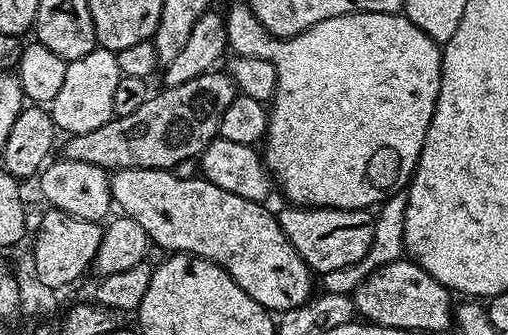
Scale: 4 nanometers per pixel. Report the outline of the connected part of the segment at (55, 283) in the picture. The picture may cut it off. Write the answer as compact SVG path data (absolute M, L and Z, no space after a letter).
M53 207L45 210L42 222L38 225L38 234L34 237L34 266L32 272L36 279L44 283L50 291L62 289L73 281L78 281L94 264L96 251L100 251L100 239L103 226L97 221L76 219L68 211Z

